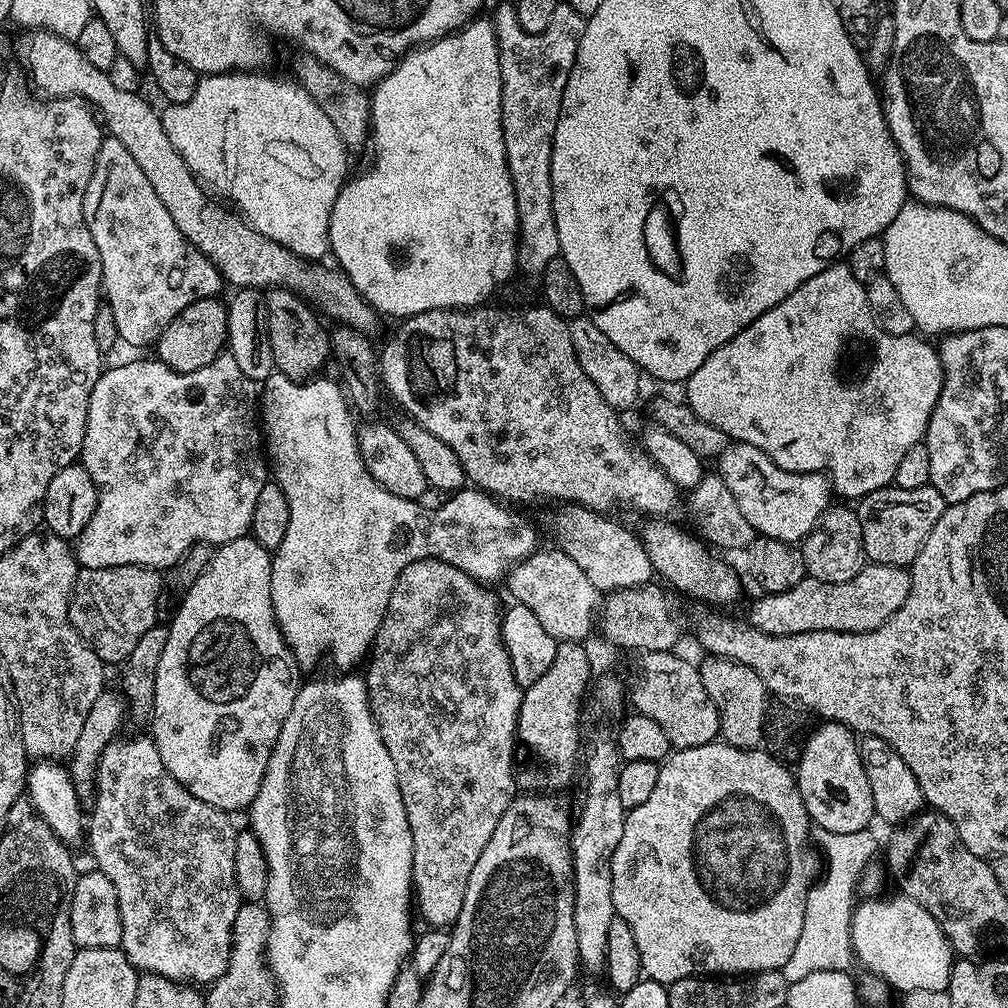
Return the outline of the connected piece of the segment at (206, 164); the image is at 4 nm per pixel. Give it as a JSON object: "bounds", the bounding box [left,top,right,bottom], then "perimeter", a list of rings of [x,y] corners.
{"bounds":[162,70,350,262],"perimeter":[[[233,70],[227,74],[204,74],[201,75],[198,82],[198,90],[194,90],[194,98],[190,98],[190,102],[168,104],[165,107],[166,110],[163,109],[162,119],[166,138],[170,138],[170,142],[174,142],[174,150],[178,150],[178,154],[182,154],[186,166],[192,168],[193,174],[205,185],[224,184],[226,191],[236,192],[237,205],[235,204],[235,207],[239,209],[243,219],[247,220],[253,228],[270,230],[274,242],[290,249],[295,256],[302,256],[306,260],[316,262],[324,258],[320,256],[327,257],[330,252],[328,247],[330,210],[334,210],[334,202],[342,190],[344,181],[349,179],[348,156],[350,156],[350,152],[344,147],[344,140],[338,134],[338,130],[334,130],[330,118],[326,118],[326,114],[322,112],[322,106],[318,106],[318,102],[314,102],[314,98],[310,94],[306,94],[306,90],[302,85],[296,83],[295,79],[287,79],[279,80],[276,76],[267,76],[264,70]]]}

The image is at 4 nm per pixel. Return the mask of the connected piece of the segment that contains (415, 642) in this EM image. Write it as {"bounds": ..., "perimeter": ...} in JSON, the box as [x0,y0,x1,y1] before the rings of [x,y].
{"bounds":[366,560,522,930],"perimeter":[[[441,560],[410,562],[410,566],[406,566],[406,570],[398,574],[398,582],[394,582],[394,590],[390,594],[386,614],[382,618],[376,640],[370,649],[370,659],[366,664],[370,710],[378,726],[378,734],[382,742],[386,742],[386,750],[390,750],[390,759],[394,761],[394,771],[398,773],[398,790],[402,790],[402,806],[406,806],[406,818],[410,822],[414,902],[418,907],[419,919],[421,916],[428,923],[425,925],[432,930],[448,930],[455,924],[462,910],[462,898],[466,898],[466,882],[470,882],[470,870],[474,870],[482,850],[486,850],[486,842],[490,842],[494,830],[498,827],[498,818],[502,818],[506,806],[514,799],[512,773],[518,743],[516,723],[522,689],[514,678],[514,670],[510,666],[510,654],[506,654],[504,640],[500,636],[502,612],[499,607],[496,609],[496,596],[492,591],[491,587],[479,584],[468,574],[462,574],[458,566],[450,566],[450,562]]]}

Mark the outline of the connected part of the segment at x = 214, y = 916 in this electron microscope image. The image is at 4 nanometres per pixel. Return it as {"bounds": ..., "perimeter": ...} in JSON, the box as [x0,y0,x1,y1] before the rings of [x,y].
{"bounds":[86,735,241,986],"perimeter":[[[151,735],[136,736],[133,740],[113,739],[106,746],[102,758],[98,762],[94,799],[91,801],[90,815],[86,820],[86,844],[92,847],[92,856],[96,859],[95,867],[110,882],[114,882],[114,890],[118,894],[118,914],[122,914],[122,942],[120,947],[130,958],[130,962],[141,973],[154,976],[165,976],[178,980],[189,986],[211,986],[224,973],[232,949],[232,927],[234,918],[241,906],[240,891],[234,878],[234,842],[236,841],[237,825],[232,825],[233,817],[221,808],[202,802],[202,798],[194,798],[190,790],[186,790],[174,778],[174,774],[166,771],[166,762],[162,762],[162,754],[158,754],[158,746],[152,741]]]}

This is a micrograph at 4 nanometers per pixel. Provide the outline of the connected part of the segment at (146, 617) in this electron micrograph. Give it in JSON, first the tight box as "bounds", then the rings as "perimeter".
{"bounds":[68,564,162,665],"perimeter":[[[140,564],[130,566],[110,566],[109,568],[80,568],[76,573],[76,585],[70,598],[68,617],[74,630],[98,654],[105,665],[123,665],[124,659],[134,650],[146,630],[157,627],[156,607],[160,604],[162,576],[155,568],[144,568]]]}

